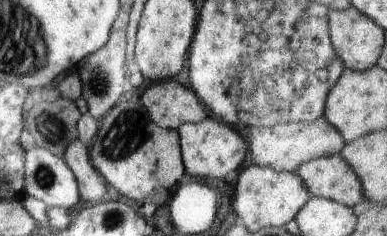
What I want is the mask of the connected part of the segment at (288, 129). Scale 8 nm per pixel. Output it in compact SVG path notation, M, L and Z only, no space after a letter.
M325 117L313 122L286 122L272 127L258 128L250 134L250 152L252 161L257 166L272 167L277 171L298 171L299 167L313 159L340 155L344 140L339 131L331 126Z

